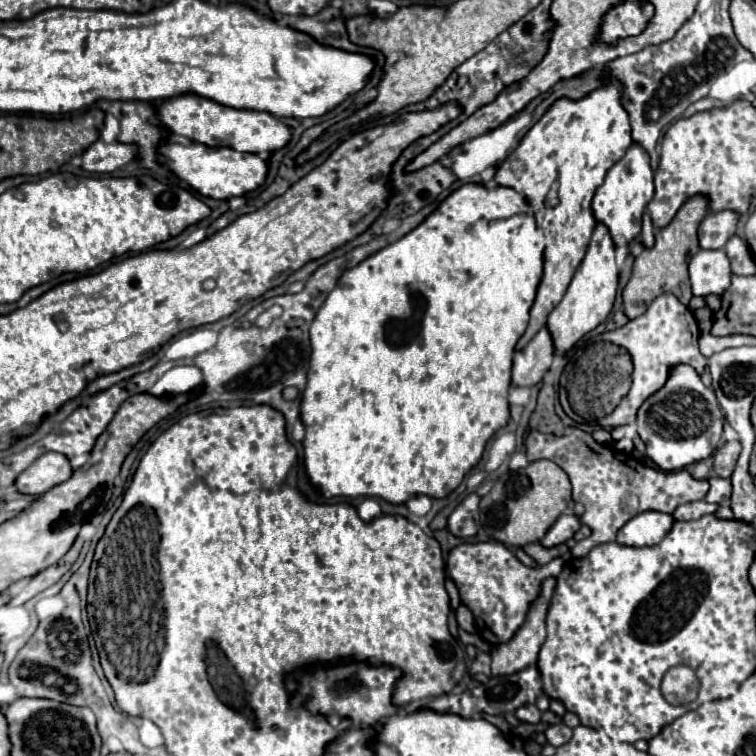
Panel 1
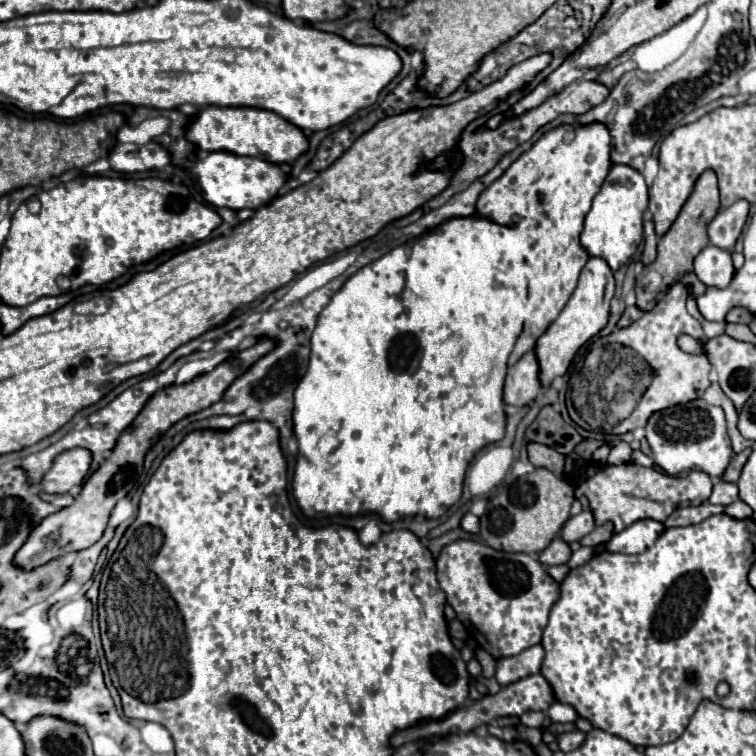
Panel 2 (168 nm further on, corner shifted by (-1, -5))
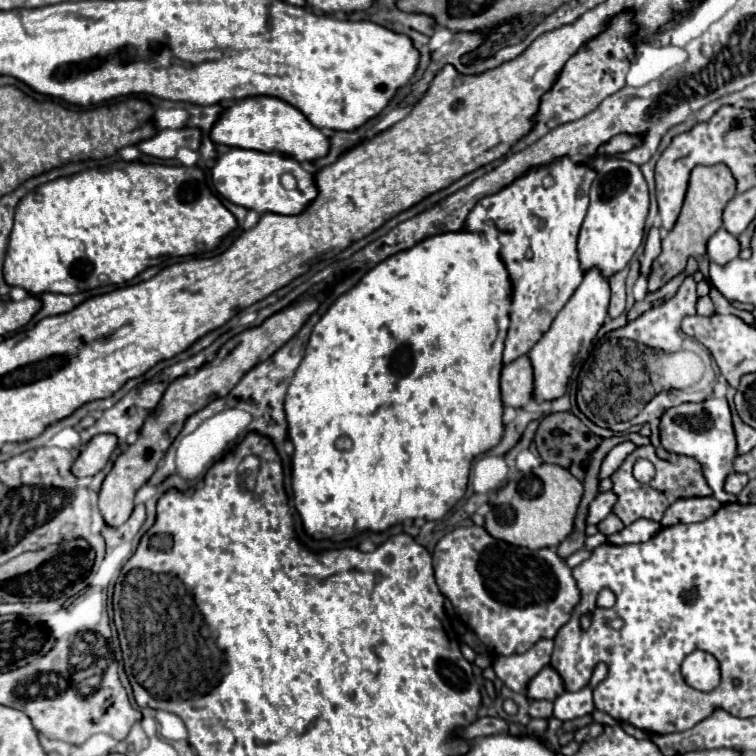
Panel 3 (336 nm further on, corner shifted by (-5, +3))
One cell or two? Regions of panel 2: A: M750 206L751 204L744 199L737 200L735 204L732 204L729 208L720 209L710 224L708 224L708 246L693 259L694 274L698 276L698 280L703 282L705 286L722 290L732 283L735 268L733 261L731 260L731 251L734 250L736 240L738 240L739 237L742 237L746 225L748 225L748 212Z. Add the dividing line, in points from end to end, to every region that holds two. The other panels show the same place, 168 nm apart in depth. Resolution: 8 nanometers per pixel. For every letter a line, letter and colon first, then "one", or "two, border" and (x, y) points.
A: two, border (708, 243), (712, 243), (730, 253)

